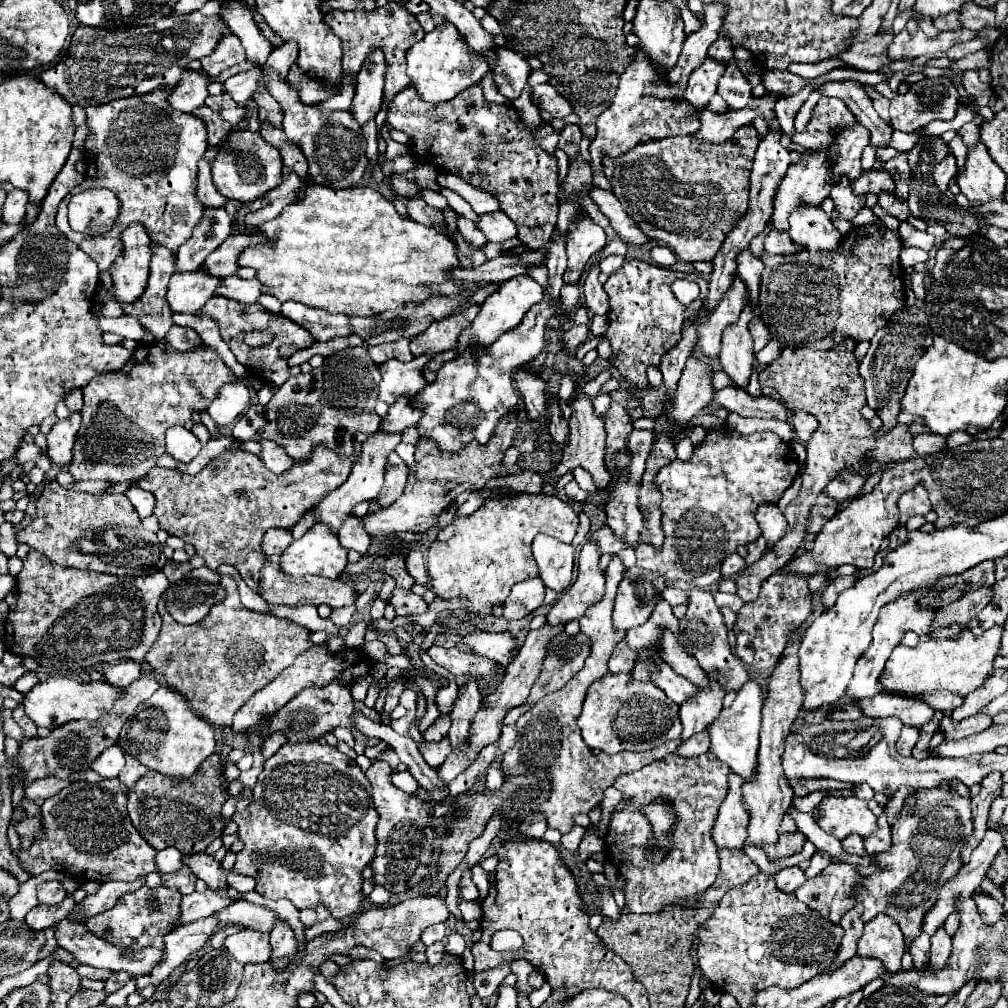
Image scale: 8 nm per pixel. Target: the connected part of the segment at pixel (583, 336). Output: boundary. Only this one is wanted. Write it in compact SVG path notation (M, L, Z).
M573 324L567 332L565 332L565 346L567 350L575 350L577 346L585 344L589 340L589 328L587 326L577 326Z

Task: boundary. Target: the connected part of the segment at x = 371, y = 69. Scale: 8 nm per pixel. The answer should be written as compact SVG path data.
M375 50L363 64L363 70L357 74L357 88L351 104L351 114L361 126L373 120L381 110L383 74L385 74L383 52Z

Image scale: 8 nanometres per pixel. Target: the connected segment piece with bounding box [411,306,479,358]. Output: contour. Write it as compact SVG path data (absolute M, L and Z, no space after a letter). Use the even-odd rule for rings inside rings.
M469 306L463 314L455 318L433 322L427 332L423 332L419 338L415 338L415 342L411 342L411 354L413 356L429 354L433 358L435 354L455 350L461 332L471 326L477 312L479 312L479 306Z

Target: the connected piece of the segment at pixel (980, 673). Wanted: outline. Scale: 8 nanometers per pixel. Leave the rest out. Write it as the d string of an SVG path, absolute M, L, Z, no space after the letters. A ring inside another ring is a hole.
M995 626L987 630L981 638L977 638L969 630L963 630L953 640L927 640L919 642L915 648L907 648L903 644L895 646L879 678L883 692L903 694L907 698L921 698L939 690L949 690L961 696L973 692L983 684L985 678L991 676L993 660L1001 648L1001 632L1003 626Z

